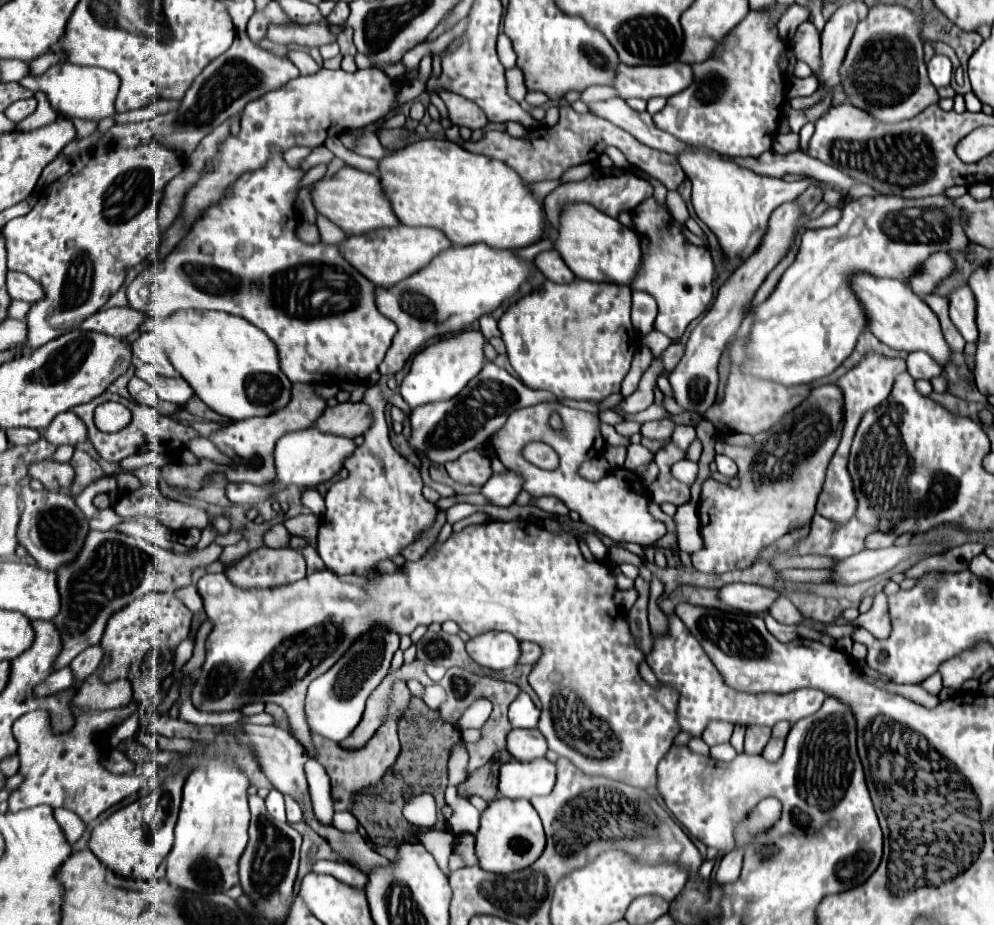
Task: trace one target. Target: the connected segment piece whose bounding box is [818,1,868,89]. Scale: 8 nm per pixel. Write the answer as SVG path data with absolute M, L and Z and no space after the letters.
M854 1L838 7L838 11L826 23L822 31L818 81L828 81L828 85L832 85L834 89L840 85L840 65L844 61L844 53L848 51L848 41L852 41L856 25L866 15L868 7L862 1Z

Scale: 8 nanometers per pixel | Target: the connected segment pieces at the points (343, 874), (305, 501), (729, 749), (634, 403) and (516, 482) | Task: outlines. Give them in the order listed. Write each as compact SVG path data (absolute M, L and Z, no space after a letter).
M314 861L312 871L332 875L352 887L366 887L366 875L360 873L360 869L356 869L354 865L348 865L346 861L342 863L340 861Z
M306 489L302 491L302 505L306 505L308 509L312 509L312 513L316 517L322 517L326 507L324 507L324 497L316 491L316 489Z
M720 743L720 745L714 745L710 749L710 755L714 759L720 759L720 761L732 761L736 757L736 751L734 751L734 747L730 743Z
M654 357L652 365L644 371L638 389L636 389L630 397L626 397L618 407L620 407L624 413L638 413L638 411L648 409L648 407L654 403L656 379L658 379L658 375L660 375L662 371L664 371L662 359L660 359L660 357Z
M504 469L502 473L494 473L488 479L488 483L480 489L480 493L486 495L494 505L508 507L522 491L522 485L524 481L520 481L520 473L512 473L510 469Z

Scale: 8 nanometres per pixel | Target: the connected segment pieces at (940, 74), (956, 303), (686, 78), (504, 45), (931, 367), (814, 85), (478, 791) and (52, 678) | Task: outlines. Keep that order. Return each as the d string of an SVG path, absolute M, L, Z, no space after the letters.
M934 55L927 63L928 76L931 83L936 87L950 85L952 79L952 63L946 55Z
M968 285L956 289L950 295L950 319L962 333L962 337L968 343L974 343L978 339L976 329L976 299Z
M672 63L672 65L638 65L628 67L620 65L614 89L620 93L622 99L638 97L638 99L652 99L652 97L672 97L684 91L692 83L692 67L688 63Z
M500 33L498 36L498 57L500 57L500 61L502 61L502 65L506 69L516 65L516 53L514 53L514 49L510 45L510 39L504 33Z
M922 351L910 353L906 357L906 365L908 365L908 373L914 379L932 379L936 375L942 375L942 367L928 353Z
M810 75L810 77L806 77L806 79L792 77L792 79L790 79L790 87L788 87L788 99L792 99L792 97L808 97L808 95L812 95L816 89L818 89L818 81L816 81L814 75Z
M494 761L482 765L474 773L470 773L462 785L458 785L458 793L462 797L478 795L484 801L492 801L496 797L496 791L498 791L498 773Z
M64 667L52 675L46 677L46 681L42 681L40 685L36 685L36 691L34 691L34 697L48 697L48 695L54 695L58 691L64 691L72 685L72 671L70 667Z

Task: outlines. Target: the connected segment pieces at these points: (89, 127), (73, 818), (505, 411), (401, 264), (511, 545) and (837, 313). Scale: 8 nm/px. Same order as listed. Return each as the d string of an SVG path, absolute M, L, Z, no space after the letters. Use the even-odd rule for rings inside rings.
M72 119L72 123L74 123L76 131L78 131L78 137L86 137L86 135L94 133L96 127L98 127L96 121L84 121L84 119Z
M56 809L54 815L56 815L56 821L60 823L60 827L64 829L64 835L68 837L68 841L70 841L70 843L78 841L80 835L84 833L84 829L86 829L84 821L82 821L78 815L72 815L72 813L66 811L66 809Z
M488 361L484 369L454 399L420 405L412 411L410 447L422 451L430 459L430 463L454 461L462 453L474 449L476 445L486 443L488 437L506 423L508 415L512 413L512 407L516 411L542 401L558 401L558 397L552 397L550 393L536 393L536 389L528 389L506 369Z
M396 225L396 229L378 229L376 235L364 235L364 237L346 237L338 243L340 253L348 257L348 263L354 269L360 269L368 281L380 287L392 287L394 283L410 277L418 269L426 267L432 257L436 257L440 251L448 249L450 241L446 235L432 227L404 227Z
M524 519L488 521L482 525L468 525L462 531L452 533L438 545L436 553L426 553L420 561L404 563L396 573L380 573L380 577L356 577L354 573L340 577L330 569L322 569L310 573L302 581L276 589L238 589L226 579L224 573L208 573L196 583L196 587L204 601L208 619L214 621L214 629L206 639L204 671L192 689L194 707L200 711L240 711L248 701L276 703L288 713L294 735L306 747L310 757L314 757L314 751L304 715L306 689L310 681L326 673L348 651L352 641L364 637L372 625L384 625L384 629L392 629L392 633L402 637L410 635L418 625L428 627L432 623L442 625L444 621L454 621L470 637L488 631L508 631L518 641L538 643L542 655L528 675L528 683L542 703L538 729L546 737L552 751L570 759L588 775L602 775L640 789L656 787L658 761L668 753L674 737L680 733L676 717L678 693L668 685L652 687L638 673L638 667L644 661L644 651L636 645L628 621L614 603L614 593L618 587L612 569L600 561L586 561L572 533L550 533ZM220 671L226 675L222 683L216 681L220 679ZM554 683L576 691L592 715L612 725L616 737L620 739L618 757L602 761L582 757L578 751L570 751L570 747L554 735L550 723L550 697L554 695Z
M876 195L876 197L860 197L848 203L842 209L842 219L838 221L838 225L828 229L804 231L796 261L784 271L774 293L762 305L756 307L754 325L748 343L750 359L744 365L744 369L762 379L770 379L782 385L812 383L820 377L830 375L854 351L860 333L868 325L864 307L860 305L858 297L852 293L850 279L856 273L868 273L874 277L900 279L908 285L912 269L916 269L916 265L922 265L932 253L964 249L964 245L970 243L962 227L964 227L964 217L960 217L960 209L954 207L954 199L946 195L918 197L918 199Z

